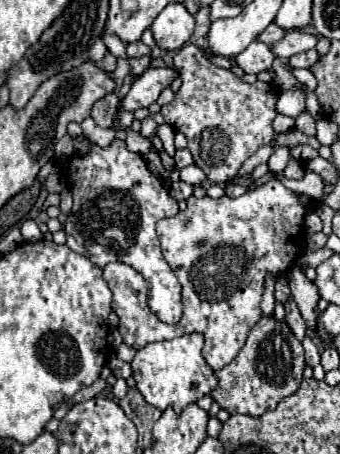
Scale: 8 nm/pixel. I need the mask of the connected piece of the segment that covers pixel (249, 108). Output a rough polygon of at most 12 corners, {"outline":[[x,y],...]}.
{"outline":[[185,44],[173,56],[181,88],[161,108],[187,136],[213,184],[237,176],[275,134],[279,92],[243,82]]}

